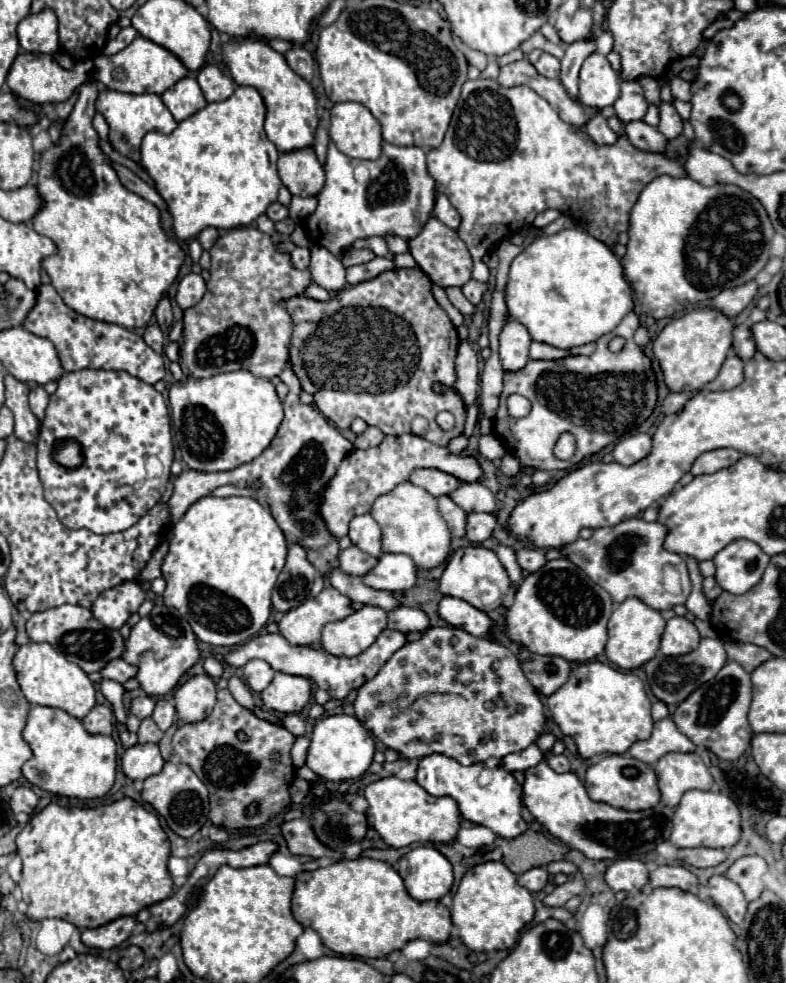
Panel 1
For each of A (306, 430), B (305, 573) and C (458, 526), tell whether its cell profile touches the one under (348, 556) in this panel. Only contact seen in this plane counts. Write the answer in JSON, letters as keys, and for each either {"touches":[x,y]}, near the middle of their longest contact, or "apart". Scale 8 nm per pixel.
{"A":{"touches":[338,558]},"B":"apart","C":"apart"}

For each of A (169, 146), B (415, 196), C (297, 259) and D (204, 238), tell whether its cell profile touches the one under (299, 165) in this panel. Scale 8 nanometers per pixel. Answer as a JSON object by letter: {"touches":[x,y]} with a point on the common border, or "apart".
{"A":{"touches":[277,170]},"B":{"touches":[324,181]},"C":"apart","D":"apart"}

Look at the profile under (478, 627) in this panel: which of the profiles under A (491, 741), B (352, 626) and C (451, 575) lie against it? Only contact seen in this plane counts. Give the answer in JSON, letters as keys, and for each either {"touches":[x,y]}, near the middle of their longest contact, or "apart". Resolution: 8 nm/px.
{"A":{"touches":[467,632]},"B":"apart","C":{"touches":[467,603]}}

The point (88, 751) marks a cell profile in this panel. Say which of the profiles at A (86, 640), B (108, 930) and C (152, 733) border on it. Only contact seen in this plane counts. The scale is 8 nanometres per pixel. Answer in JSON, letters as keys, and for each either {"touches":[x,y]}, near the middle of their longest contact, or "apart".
{"A":"apart","B":"apart","C":"apart"}

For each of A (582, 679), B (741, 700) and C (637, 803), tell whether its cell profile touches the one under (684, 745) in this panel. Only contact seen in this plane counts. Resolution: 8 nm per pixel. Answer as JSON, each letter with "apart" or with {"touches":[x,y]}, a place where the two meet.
{"A":{"touches":[642,739]},"B":{"touches":[683,733]},"C":{"touches":[639,759]}}

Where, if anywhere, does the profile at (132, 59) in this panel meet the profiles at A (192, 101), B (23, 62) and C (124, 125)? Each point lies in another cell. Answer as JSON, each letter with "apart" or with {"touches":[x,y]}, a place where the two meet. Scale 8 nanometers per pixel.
{"A":{"touches":[175,83]},"B":{"touches":[92,70]},"C":{"touches":[130,93]}}

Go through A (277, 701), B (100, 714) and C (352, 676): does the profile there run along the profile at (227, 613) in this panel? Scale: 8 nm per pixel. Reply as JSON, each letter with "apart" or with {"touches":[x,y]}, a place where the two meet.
{"A":"apart","B":"apart","C":{"touches":[248,640]}}

